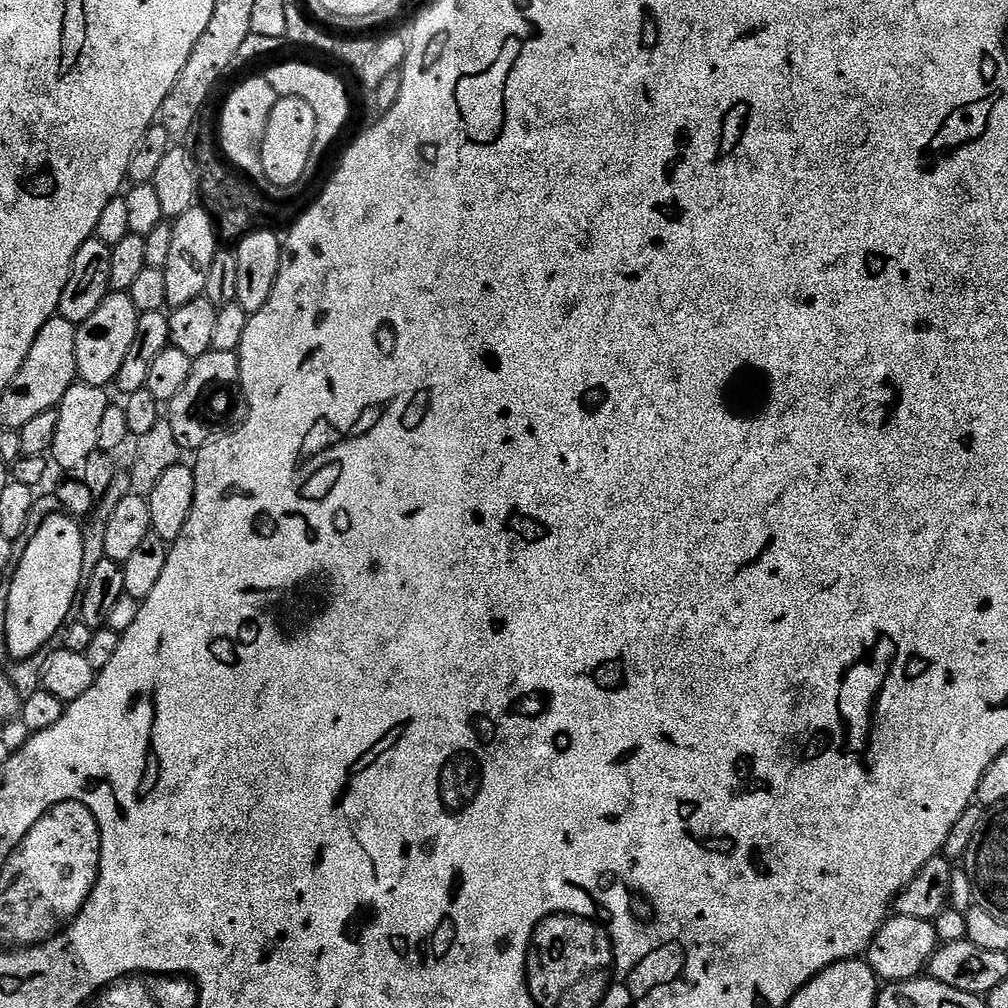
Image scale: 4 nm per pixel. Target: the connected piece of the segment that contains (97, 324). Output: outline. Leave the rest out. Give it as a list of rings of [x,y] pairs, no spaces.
[[[112,292],[104,299],[102,306],[78,325],[76,330],[76,375],[79,383],[107,389],[113,383],[134,343],[134,330],[138,330],[138,318],[134,302],[127,292]]]

